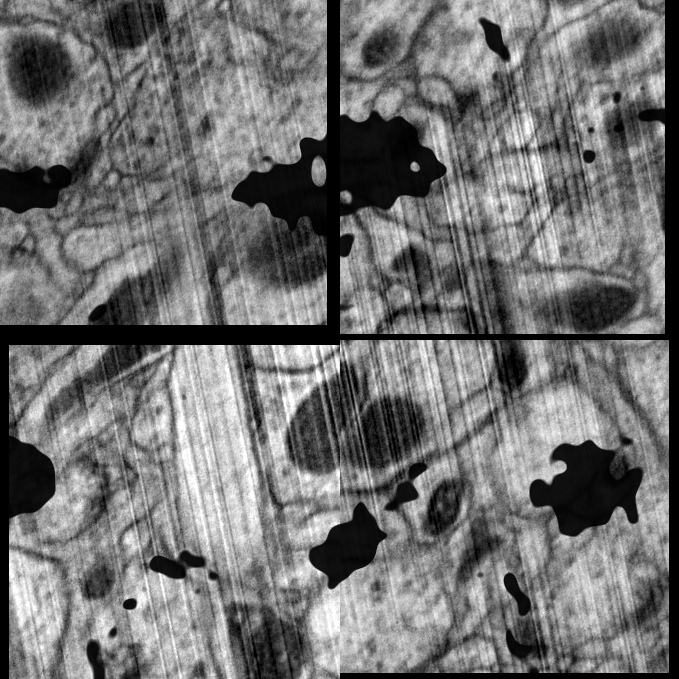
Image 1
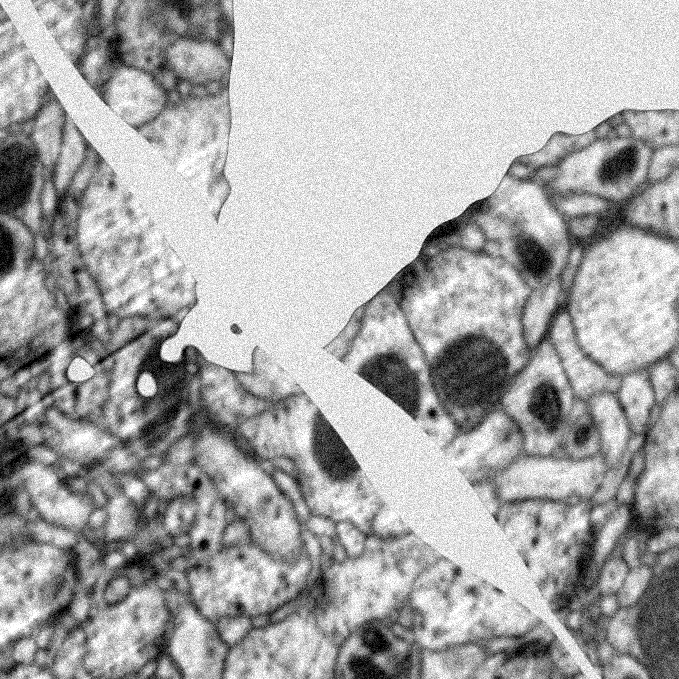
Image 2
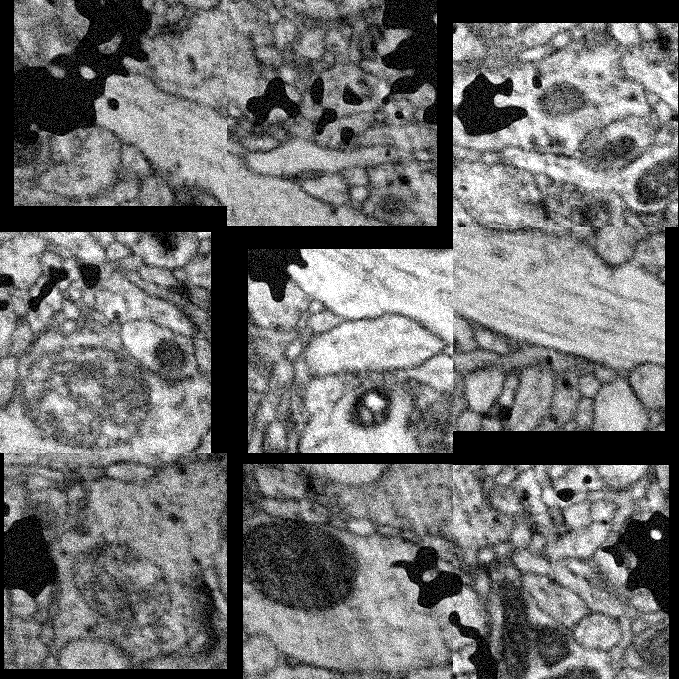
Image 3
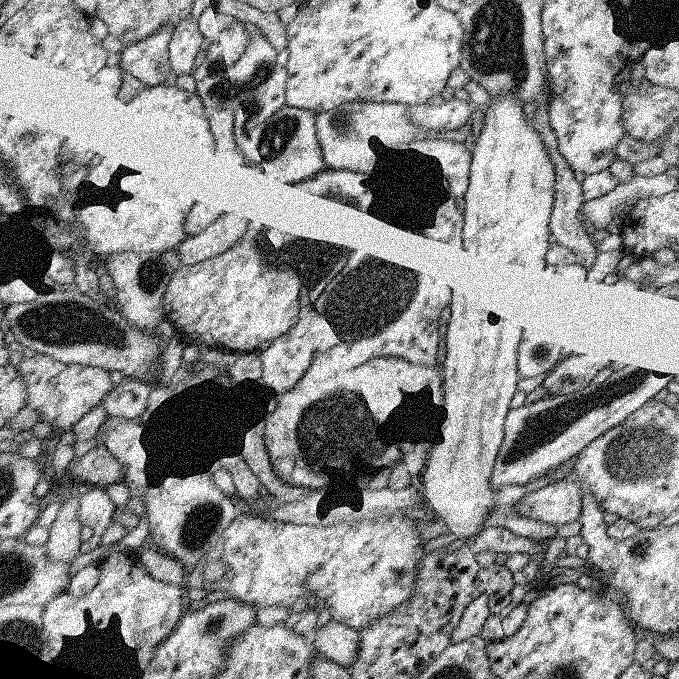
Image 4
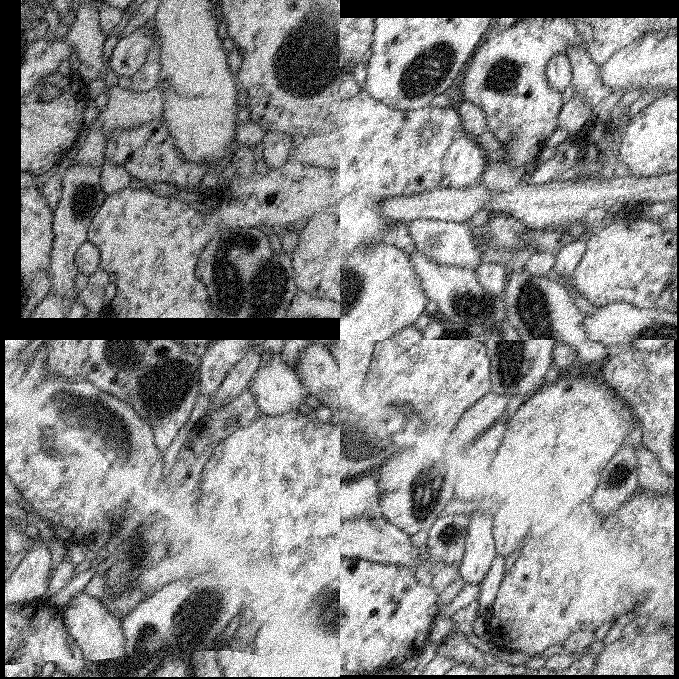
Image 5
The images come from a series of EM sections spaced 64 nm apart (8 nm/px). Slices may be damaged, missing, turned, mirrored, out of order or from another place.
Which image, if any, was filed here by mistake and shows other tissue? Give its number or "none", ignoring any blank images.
3

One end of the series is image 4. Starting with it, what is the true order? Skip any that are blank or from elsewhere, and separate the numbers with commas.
4, 1, 5, 2

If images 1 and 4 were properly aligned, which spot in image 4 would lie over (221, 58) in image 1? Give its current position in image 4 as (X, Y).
(370, 640)

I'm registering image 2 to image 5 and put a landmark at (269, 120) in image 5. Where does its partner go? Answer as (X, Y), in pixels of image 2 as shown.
(333, 514)

